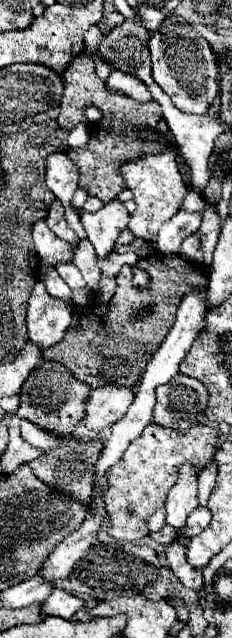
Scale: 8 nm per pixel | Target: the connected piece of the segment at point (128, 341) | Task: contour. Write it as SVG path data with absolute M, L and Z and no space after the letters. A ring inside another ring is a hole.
M155 252L141 258L137 266L147 270L147 274L151 276L151 288L135 290L131 286L133 270L131 266L123 266L117 276L117 288L111 302L91 304L85 308L75 306L75 314L73 314L71 326L65 332L65 338L55 346L45 348L43 360L63 364L65 368L71 370L71 374L79 382L91 388L97 388L97 386L131 386L133 388L143 376L143 370L151 354L155 354L155 350L161 346L163 338L171 330L175 322L175 312L181 304L183 294L191 288L197 288L199 284L205 284L203 266L187 262L179 254L165 256ZM147 304L155 306L153 314L133 320L131 318L133 312Z

